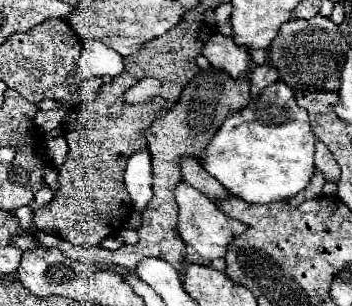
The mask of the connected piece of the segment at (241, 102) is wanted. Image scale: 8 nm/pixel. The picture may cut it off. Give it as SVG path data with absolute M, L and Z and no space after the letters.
M207 68L207 70L199 70L199 74L183 88L183 92L181 92L181 96L173 108L161 112L153 120L153 124L145 132L151 160L153 160L153 198L145 206L145 212L141 212L143 226L139 230L139 242L137 244L123 246L115 252L109 252L101 246L99 248L73 246L73 244L61 240L57 236L51 236L45 232L39 232L35 236L35 240L47 248L59 248L65 256L69 256L73 260L95 264L103 270L111 270L111 264L117 264L117 266L127 268L129 272L135 272L135 266L143 258L153 256L153 258L161 258L161 260L169 262L175 270L181 272L183 270L185 244L181 242L181 236L177 234L177 204L175 204L175 196L173 196L175 186L183 180L181 168L179 168L179 158L183 154L199 158L205 152L205 146L209 144L209 140L219 130L225 116L241 110L243 106L249 104L249 100L251 100L251 96L249 96L249 78L247 76L241 76L235 80L229 74L225 74L225 70Z

